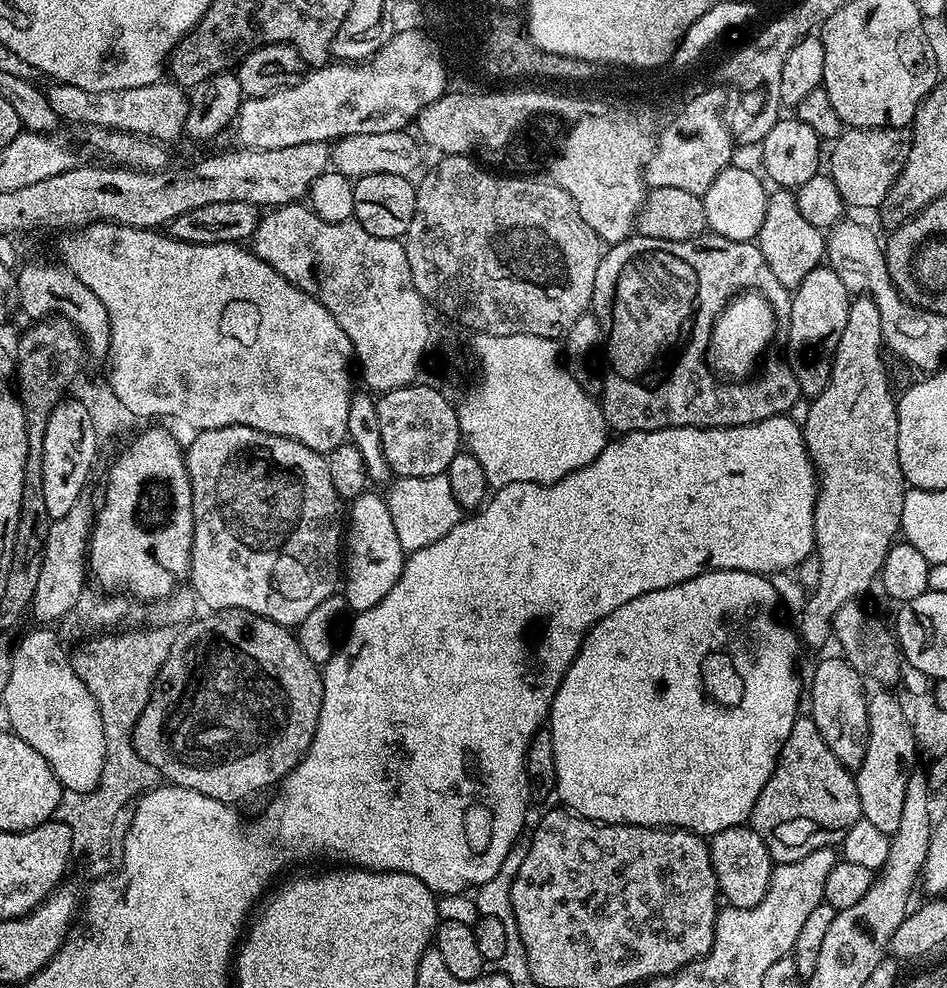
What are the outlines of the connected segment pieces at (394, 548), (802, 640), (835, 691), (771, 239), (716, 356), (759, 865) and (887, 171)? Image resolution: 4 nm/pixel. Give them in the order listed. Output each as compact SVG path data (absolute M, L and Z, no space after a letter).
M365 490L360 496L354 497L346 512L346 555L342 560L342 595L344 603L353 613L365 612L370 606L382 602L386 594L398 582L404 569L406 553L398 542L398 533L394 531L394 521L390 519L388 501L376 490Z
M857 295L852 300L848 313L846 314L846 328L842 330L842 338L838 342L838 346L833 351L832 357L832 373L826 382L826 386L816 396L811 397L808 413L802 419L802 431L804 433L804 445L808 451L808 456L812 459L812 467L816 469L816 505L814 506L814 534L816 535L816 546L814 549L815 559L820 559L820 581L816 584L816 593L811 593L811 603L798 616L800 628L798 627L798 640L801 645L804 644L808 648L820 648L827 640L833 639L832 617L834 615L834 606L839 606L860 598L860 595L867 590L871 584L877 583L880 575L880 567L884 565L884 559L889 550L891 550L894 541L900 532L900 519L902 518L902 502L906 485L904 475L900 469L898 462L898 418L896 417L896 400L894 392L888 389L888 372L884 369L884 356L882 351L882 343L880 335L882 334L881 319L878 314L878 306L869 296Z
M839 655L828 656L812 672L810 691L813 698L811 713L814 726L818 726L818 734L834 750L834 758L842 762L850 770L859 768L866 754L868 741L868 696L864 692L865 681L860 673L850 666L848 661Z
M776 190L776 193L769 195L758 243L762 258L766 258L766 266L770 266L770 274L774 274L774 278L778 278L784 288L796 289L810 270L821 267L825 259L825 241L825 233L802 218L802 214L796 209L795 195L791 191Z
M742 292L734 296L712 326L706 357L710 369L722 378L745 379L755 369L756 360L769 344L774 334L774 326L776 319L772 306L760 293Z
M739 824L721 832L715 832L708 840L710 862L714 866L721 897L731 907L758 906L770 886L774 861L766 842L750 826Z
M845 127L831 145L832 153L826 156L826 172L849 209L876 210L883 205L889 189L899 177L906 153L905 141L903 144L892 136L895 135L887 128Z

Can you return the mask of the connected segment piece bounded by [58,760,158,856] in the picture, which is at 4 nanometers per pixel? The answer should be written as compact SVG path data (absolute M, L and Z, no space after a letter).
M107 760L102 766L102 778L92 792L65 791L58 809L59 815L72 831L72 846L77 853L96 856L112 840L112 827L124 807L127 809L141 794L157 787L158 773L150 762L140 760Z

